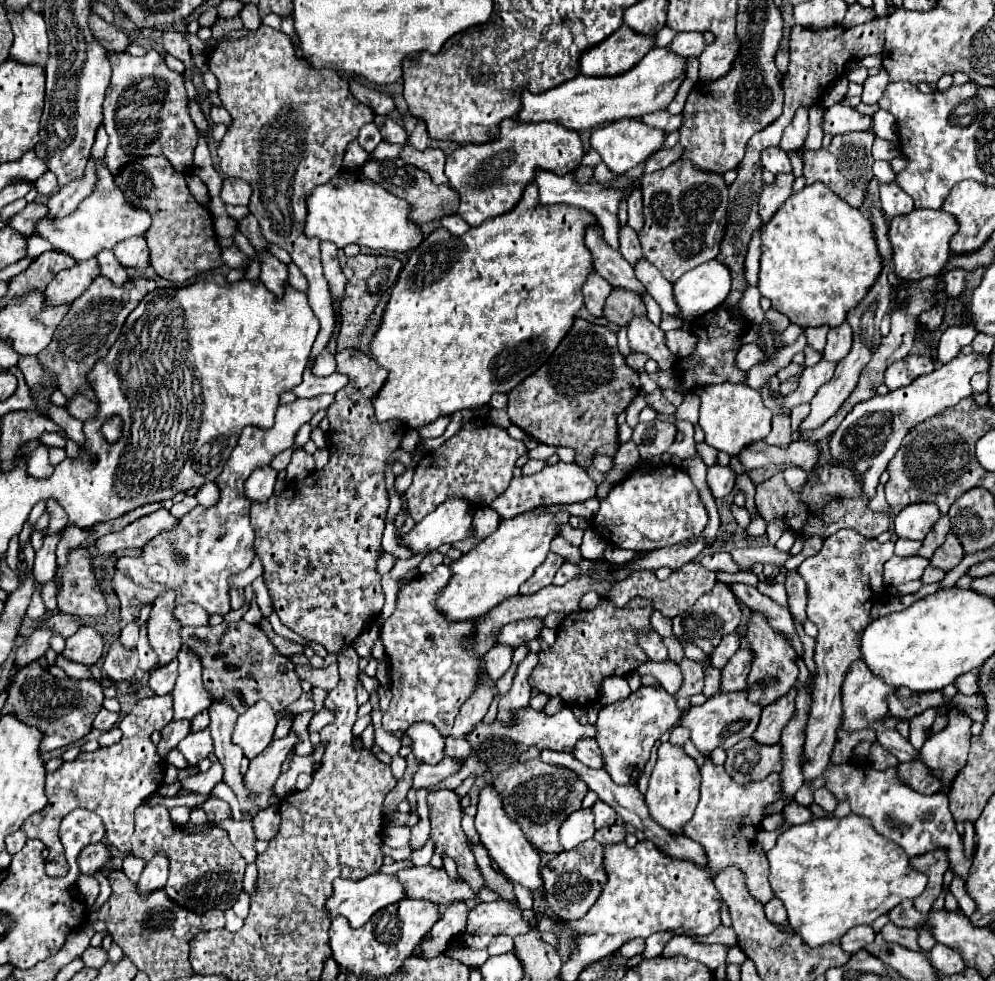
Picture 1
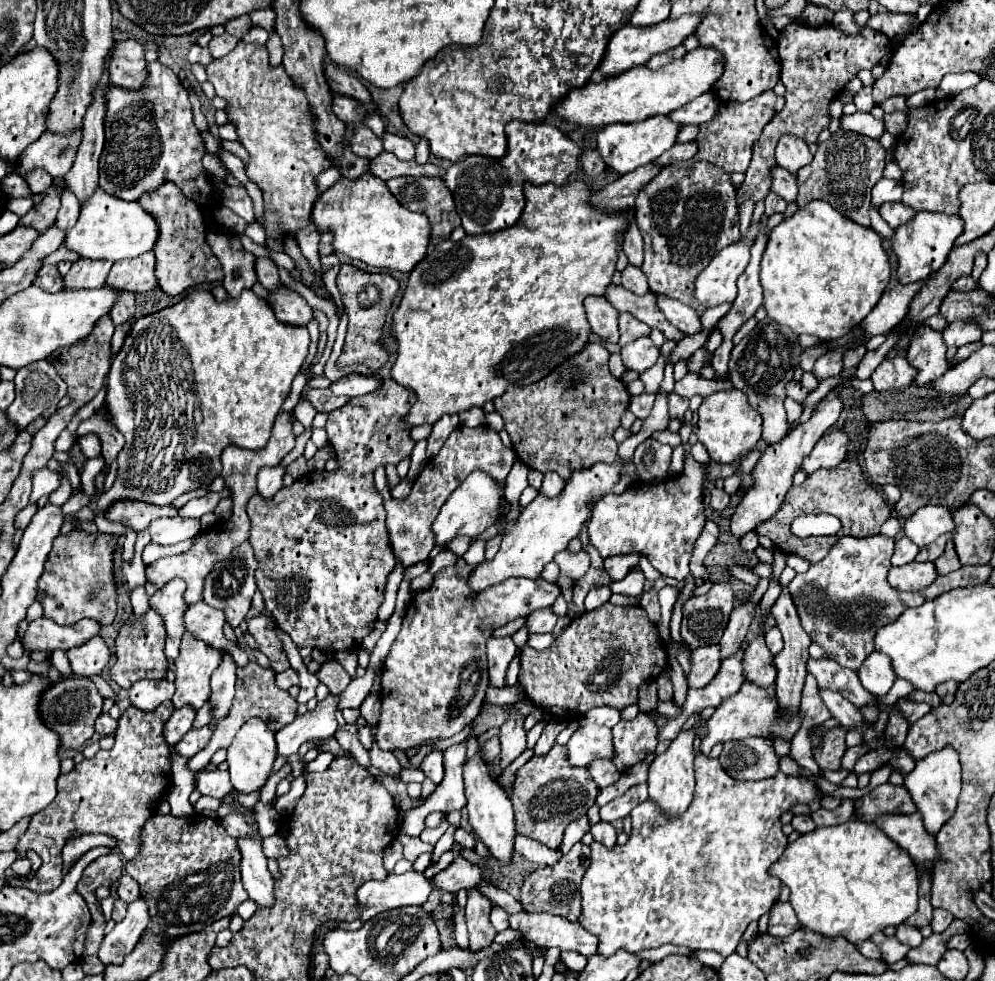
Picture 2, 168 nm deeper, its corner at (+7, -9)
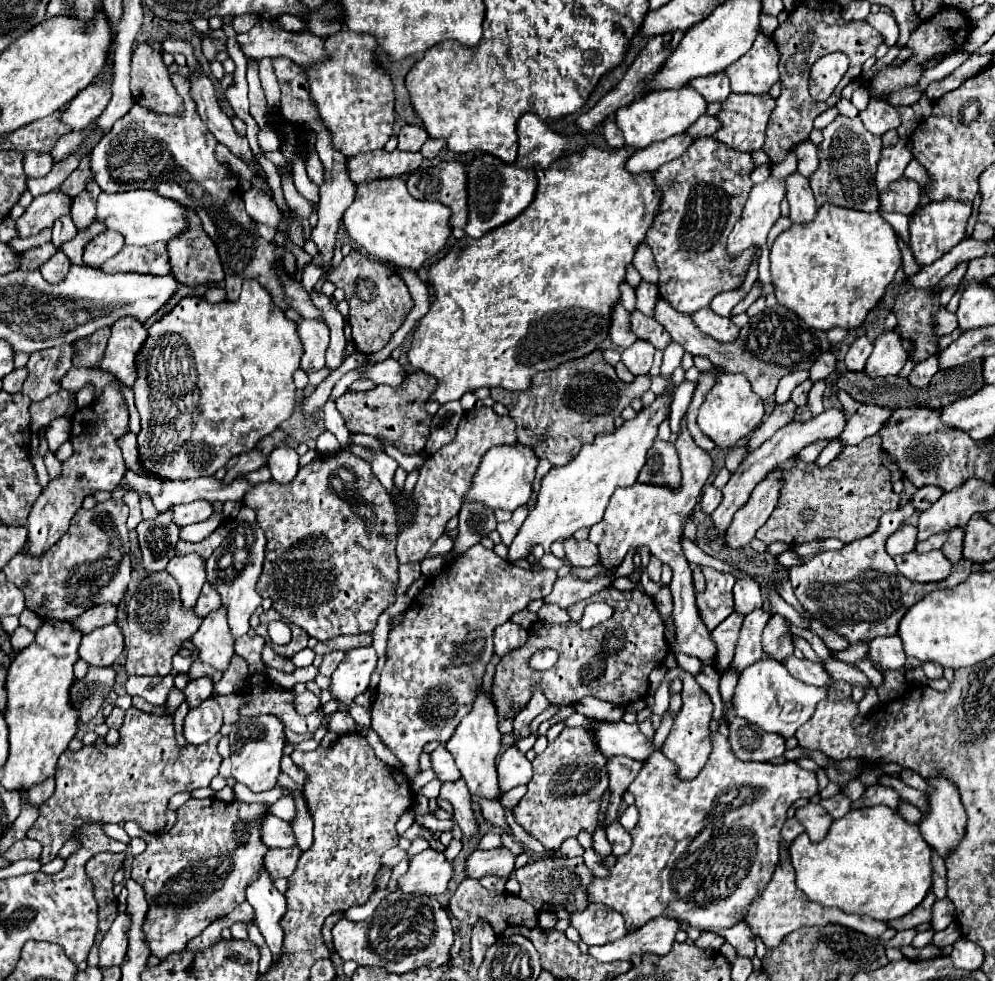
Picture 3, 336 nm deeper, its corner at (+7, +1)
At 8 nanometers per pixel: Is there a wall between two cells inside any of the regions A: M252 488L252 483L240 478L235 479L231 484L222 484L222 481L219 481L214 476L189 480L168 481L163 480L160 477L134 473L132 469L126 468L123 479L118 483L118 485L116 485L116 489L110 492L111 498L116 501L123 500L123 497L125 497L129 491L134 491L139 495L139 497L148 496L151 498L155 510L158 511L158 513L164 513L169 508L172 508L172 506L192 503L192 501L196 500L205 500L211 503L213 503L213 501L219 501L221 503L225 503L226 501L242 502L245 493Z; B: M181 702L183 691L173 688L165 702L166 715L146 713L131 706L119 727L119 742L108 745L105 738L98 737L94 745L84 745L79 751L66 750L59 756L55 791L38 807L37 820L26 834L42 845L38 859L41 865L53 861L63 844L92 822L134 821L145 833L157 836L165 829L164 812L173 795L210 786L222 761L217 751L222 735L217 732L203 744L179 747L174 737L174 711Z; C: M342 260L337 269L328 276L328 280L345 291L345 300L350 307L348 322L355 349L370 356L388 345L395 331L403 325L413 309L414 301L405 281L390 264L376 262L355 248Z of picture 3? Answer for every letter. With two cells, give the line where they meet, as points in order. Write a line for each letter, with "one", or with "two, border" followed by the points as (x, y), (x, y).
A: one
B: one
C: one

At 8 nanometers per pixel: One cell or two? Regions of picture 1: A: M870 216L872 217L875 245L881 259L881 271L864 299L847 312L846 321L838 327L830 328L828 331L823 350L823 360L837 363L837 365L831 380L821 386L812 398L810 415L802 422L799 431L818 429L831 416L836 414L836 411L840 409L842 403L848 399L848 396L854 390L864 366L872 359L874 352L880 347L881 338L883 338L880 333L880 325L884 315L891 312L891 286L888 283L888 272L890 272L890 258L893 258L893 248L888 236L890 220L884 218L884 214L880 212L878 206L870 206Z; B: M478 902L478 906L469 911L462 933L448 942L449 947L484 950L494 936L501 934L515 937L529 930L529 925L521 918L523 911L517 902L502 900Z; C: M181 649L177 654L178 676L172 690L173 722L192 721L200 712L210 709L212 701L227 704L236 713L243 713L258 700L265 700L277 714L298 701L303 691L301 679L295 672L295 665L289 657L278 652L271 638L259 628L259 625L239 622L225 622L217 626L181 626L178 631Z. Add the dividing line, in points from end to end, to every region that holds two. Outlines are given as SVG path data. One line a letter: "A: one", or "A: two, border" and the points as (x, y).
A: two, border (847, 320), (852, 332), (851, 345), (847, 353), (837, 363)
B: one
C: two, border (181, 647), (186, 646), (198, 657), (201, 666), (202, 682), (211, 701)

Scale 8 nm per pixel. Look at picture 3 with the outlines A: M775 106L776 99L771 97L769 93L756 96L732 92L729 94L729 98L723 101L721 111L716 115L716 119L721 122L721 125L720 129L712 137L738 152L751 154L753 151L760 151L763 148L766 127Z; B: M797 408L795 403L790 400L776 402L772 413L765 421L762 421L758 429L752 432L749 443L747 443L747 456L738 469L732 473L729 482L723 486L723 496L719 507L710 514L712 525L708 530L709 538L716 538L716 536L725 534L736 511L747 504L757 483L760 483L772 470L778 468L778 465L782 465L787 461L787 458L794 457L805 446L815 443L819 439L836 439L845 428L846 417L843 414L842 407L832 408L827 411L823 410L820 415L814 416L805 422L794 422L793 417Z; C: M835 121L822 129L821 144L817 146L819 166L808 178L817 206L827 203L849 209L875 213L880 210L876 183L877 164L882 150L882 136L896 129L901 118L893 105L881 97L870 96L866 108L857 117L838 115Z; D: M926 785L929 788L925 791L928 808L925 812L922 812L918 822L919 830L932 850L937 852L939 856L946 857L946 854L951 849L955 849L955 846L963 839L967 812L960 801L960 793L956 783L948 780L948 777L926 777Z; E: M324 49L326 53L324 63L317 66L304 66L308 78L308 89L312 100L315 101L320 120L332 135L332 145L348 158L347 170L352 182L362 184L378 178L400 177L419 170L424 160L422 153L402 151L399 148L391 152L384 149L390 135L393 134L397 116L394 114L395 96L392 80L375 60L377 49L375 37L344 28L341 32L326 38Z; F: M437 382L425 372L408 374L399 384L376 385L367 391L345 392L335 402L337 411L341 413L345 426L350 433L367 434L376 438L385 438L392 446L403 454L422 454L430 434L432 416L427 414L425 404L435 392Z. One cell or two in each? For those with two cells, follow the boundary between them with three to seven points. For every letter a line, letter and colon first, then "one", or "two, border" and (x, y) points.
A: one
B: two, border (792, 421), (785, 423), (758, 447), (755, 447), (748, 453)
C: two, border (858, 116), (859, 120), (873, 134), (881, 136)
D: one
E: two, border (383, 148), (360, 152), (348, 158)
F: one

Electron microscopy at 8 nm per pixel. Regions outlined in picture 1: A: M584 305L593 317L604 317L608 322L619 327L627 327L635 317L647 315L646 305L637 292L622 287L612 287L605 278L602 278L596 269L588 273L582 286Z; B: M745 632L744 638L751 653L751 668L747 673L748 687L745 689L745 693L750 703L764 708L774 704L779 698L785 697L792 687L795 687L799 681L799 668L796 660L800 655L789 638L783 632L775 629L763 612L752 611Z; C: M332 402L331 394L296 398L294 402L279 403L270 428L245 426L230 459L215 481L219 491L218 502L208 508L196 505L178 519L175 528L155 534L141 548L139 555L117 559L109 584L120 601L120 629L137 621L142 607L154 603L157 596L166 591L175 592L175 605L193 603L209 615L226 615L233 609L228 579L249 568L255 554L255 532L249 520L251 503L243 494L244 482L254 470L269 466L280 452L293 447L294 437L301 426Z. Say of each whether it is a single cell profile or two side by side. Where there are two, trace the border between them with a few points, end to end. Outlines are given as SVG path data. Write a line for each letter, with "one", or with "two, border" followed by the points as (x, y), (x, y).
A: two, border (612, 287), (605, 297), (602, 306), (603, 316)
B: one
C: one

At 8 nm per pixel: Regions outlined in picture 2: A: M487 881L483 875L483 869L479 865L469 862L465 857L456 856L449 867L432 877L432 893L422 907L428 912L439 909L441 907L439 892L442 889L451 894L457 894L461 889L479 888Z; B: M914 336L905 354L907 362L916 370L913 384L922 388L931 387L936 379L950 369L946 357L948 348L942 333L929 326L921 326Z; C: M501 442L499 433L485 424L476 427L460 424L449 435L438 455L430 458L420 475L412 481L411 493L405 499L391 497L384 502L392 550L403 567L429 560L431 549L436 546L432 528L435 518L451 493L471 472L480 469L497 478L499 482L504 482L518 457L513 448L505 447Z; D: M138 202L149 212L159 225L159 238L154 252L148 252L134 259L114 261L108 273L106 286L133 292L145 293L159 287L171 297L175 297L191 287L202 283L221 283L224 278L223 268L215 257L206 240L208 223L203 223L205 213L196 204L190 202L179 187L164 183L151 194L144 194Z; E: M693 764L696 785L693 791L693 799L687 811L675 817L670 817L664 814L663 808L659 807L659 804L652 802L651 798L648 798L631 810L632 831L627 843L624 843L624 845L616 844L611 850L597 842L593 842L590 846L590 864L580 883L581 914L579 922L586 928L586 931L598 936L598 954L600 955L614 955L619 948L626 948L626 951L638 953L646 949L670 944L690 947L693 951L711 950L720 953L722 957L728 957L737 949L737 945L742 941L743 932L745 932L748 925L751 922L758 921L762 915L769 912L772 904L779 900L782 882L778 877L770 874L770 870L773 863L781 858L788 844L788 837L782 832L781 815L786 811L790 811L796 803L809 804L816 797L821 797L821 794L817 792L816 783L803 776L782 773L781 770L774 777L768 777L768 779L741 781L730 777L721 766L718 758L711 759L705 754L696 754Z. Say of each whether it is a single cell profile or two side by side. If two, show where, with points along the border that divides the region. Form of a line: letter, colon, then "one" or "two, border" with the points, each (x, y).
A: one
B: one
C: one
D: two, border (154, 252), (154, 272), (158, 286)
E: one

